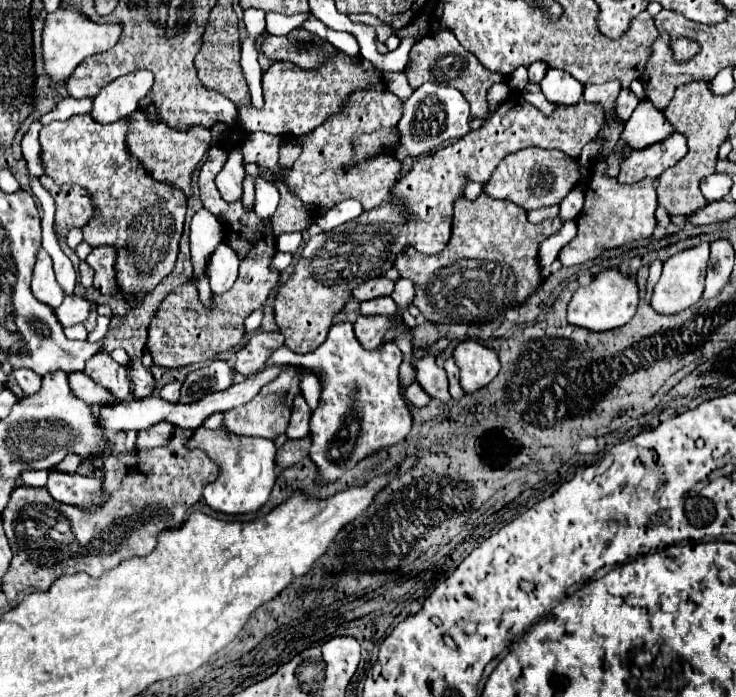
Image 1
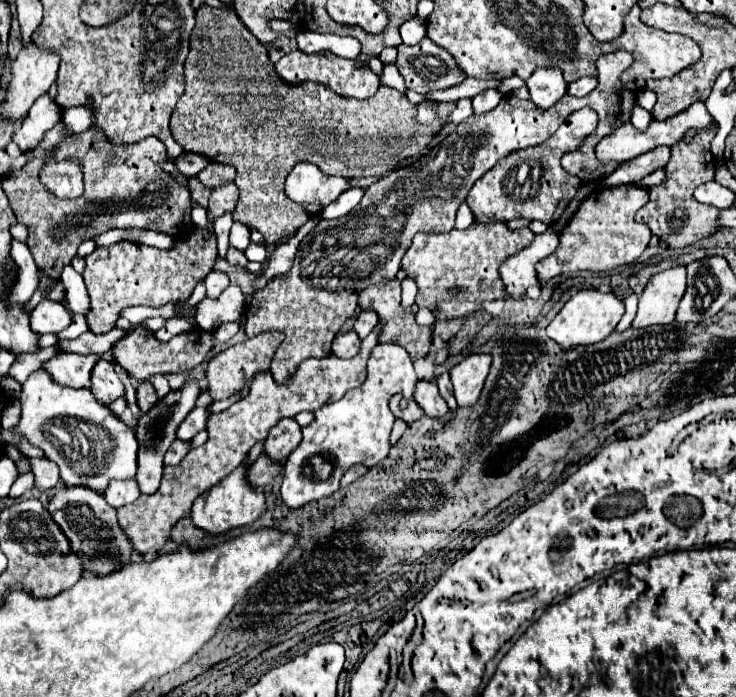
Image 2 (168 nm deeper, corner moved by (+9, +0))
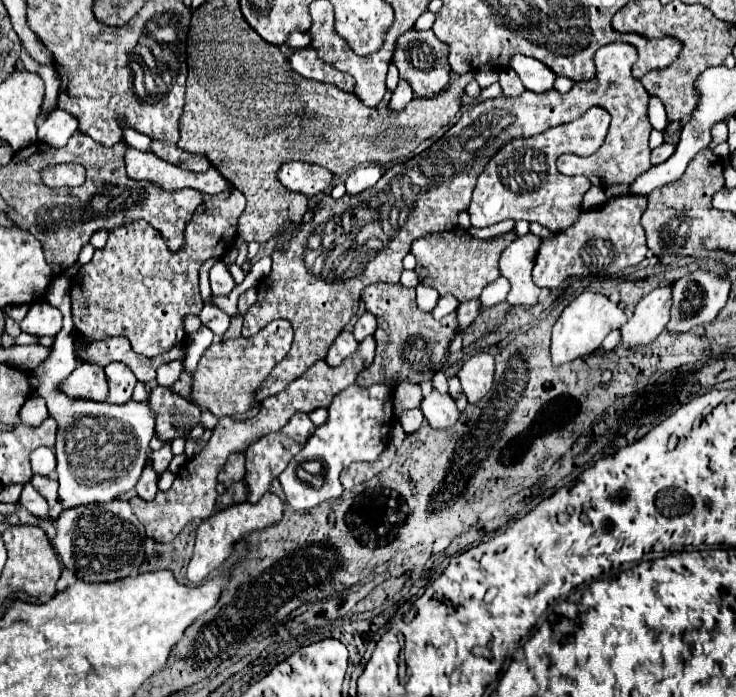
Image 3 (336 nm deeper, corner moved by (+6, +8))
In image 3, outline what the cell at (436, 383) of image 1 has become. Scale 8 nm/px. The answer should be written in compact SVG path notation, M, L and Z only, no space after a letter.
M432 390L432 394L422 400L420 410L432 428L450 428L460 418L460 410L450 394L440 394L438 390Z

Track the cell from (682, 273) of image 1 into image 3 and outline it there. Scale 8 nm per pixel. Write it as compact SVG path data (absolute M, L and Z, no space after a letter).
M660 286L638 302L632 318L620 328L622 348L642 348L658 338L670 318L670 292L672 286Z

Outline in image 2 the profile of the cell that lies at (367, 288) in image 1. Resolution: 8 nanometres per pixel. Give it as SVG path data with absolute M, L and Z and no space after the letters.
M397 278L387 280L383 284L367 286L365 290L361 290L359 292L359 306L375 310L379 314L379 318L385 320L385 326L383 326L379 342L393 342L393 344L403 346L413 360L415 358L423 358L429 352L429 346L431 346L431 328L429 326L419 326L415 322L415 316L411 314L411 310L403 310L401 308L401 288L399 288L399 280Z

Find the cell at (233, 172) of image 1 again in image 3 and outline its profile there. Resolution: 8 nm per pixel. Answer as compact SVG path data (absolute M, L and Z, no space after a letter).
M230 190L230 196L224 200L222 198L204 200L196 208L192 220L188 222L188 242L178 254L170 254L160 232L154 230L144 220L134 220L118 228L112 228L108 236L108 244L102 250L96 250L94 258L86 266L82 266L76 280L72 280L70 302L72 302L72 320L76 332L90 340L102 340L106 336L124 336L130 340L134 352L148 358L164 354L176 344L180 344L186 338L184 318L190 314L198 316L204 306L198 290L200 266L210 258L218 258L218 256L222 258L230 250L236 236L238 218L244 212L244 208L246 208L246 198L242 196L242 192L236 190Z

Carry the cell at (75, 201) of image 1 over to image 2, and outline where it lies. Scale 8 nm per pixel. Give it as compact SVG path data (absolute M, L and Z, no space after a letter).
M89 128L83 134L71 136L63 148L59 148L59 158L83 158L85 192L75 200L59 200L53 194L43 194L39 186L37 168L39 162L29 162L19 172L9 172L3 176L1 186L7 192L9 204L21 224L29 226L27 246L43 272L59 280L61 270L77 252L83 240L95 234L107 232L111 228L139 228L155 230L171 236L185 234L191 226L191 192L189 184L179 184L169 172L161 168L163 162L175 164L167 156L163 142L155 136L143 138L133 144L113 144L101 128Z

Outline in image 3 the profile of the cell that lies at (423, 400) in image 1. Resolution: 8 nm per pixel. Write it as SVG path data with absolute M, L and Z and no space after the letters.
M414 408L414 410L402 412L402 416L400 416L398 422L402 424L402 430L406 434L412 434L412 432L418 432L418 428L424 424L424 416L422 416L420 408Z

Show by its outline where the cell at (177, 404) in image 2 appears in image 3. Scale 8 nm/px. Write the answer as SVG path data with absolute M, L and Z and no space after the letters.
M150 462L144 468L144 472L142 472L138 484L134 486L134 490L136 490L136 494L142 500L152 500L156 496L156 492L158 492L158 480L156 480L156 474L152 472L152 468L150 468Z

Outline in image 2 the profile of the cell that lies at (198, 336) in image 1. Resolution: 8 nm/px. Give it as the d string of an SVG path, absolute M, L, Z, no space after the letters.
M139 324L113 346L113 358L117 364L121 364L123 370L133 374L137 380L149 380L153 374L171 374L195 368L205 360L211 348L213 348L213 336L211 332L205 332L201 328L193 328L189 332L173 336L169 342L161 342L155 338L153 330Z

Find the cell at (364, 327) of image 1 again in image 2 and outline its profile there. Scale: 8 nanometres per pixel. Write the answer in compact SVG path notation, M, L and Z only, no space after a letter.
M355 330L337 334L335 340L333 340L333 354L339 356L339 358L353 358L353 356L357 356L359 348L361 348L361 338L357 336Z

